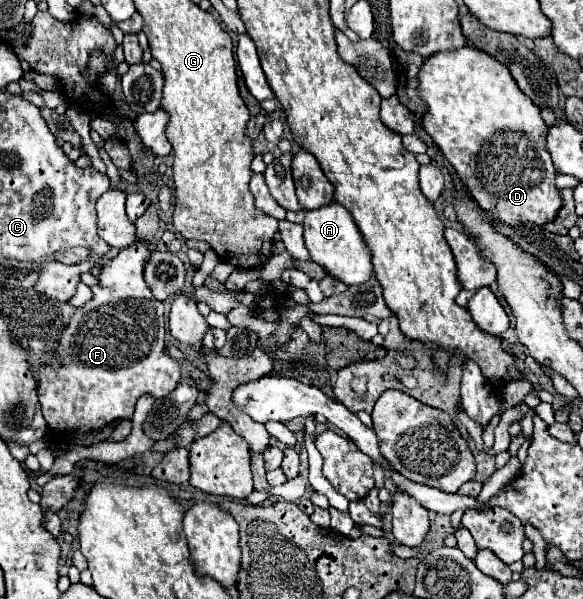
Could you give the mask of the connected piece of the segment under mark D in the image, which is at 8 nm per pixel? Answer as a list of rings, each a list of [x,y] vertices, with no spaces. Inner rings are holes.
[[[469,45],[457,51],[435,53],[419,71],[419,95],[427,103],[427,115],[423,117],[425,131],[455,167],[477,205],[493,221],[511,227],[543,227],[557,217],[563,199],[555,187],[557,169],[545,143],[547,125],[541,119],[539,107],[521,93],[505,65]]]

